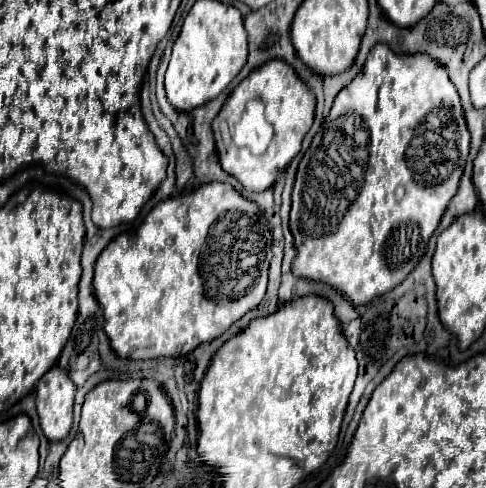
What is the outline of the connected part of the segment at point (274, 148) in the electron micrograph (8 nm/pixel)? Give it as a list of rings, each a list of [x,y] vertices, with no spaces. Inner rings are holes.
[[[271,60],[271,62],[267,62],[267,64],[263,64],[263,66],[259,66],[259,68],[255,68],[255,70],[253,70],[253,72],[251,72],[251,74],[249,74],[249,76],[247,76],[247,78],[245,78],[243,82],[239,82],[239,86],[237,86],[237,88],[233,90],[233,94],[229,96],[229,100],[225,102],[225,106],[221,108],[220,112],[218,113],[218,115],[213,121],[214,140],[215,140],[215,144],[217,144],[217,154],[219,154],[219,162],[221,162],[221,166],[223,166],[223,170],[225,170],[225,172],[229,172],[231,176],[235,176],[235,178],[237,178],[237,180],[239,180],[239,182],[241,182],[241,184],[243,184],[245,188],[247,188],[247,190],[267,190],[267,188],[271,188],[271,186],[275,184],[275,180],[277,180],[277,176],[279,176],[279,174],[281,174],[281,172],[283,172],[283,170],[285,170],[285,168],[289,166],[289,162],[293,160],[293,156],[295,156],[295,154],[297,154],[297,152],[301,150],[301,142],[303,142],[303,138],[305,138],[305,134],[309,132],[309,128],[311,128],[311,124],[313,124],[313,112],[315,112],[315,96],[311,94],[311,90],[307,90],[307,88],[303,86],[303,82],[299,82],[299,76],[297,76],[297,74],[295,74],[295,72],[291,70],[291,66],[287,66],[287,62],[283,62],[283,60]],[[255,98],[263,102],[265,106],[265,120],[267,120],[267,122],[269,122],[269,124],[273,126],[273,130],[275,130],[275,134],[273,134],[273,138],[271,138],[271,142],[269,142],[269,146],[267,146],[267,150],[265,150],[263,154],[234,154],[234,150],[232,151],[230,148],[231,142],[232,142],[232,129],[237,123],[240,122],[240,120],[244,116],[247,104],[250,101],[255,100]]]

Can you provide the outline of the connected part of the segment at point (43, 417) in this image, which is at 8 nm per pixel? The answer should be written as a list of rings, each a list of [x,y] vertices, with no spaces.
[[[53,366],[37,384],[37,414],[41,428],[51,442],[63,440],[73,424],[75,384],[69,374]]]

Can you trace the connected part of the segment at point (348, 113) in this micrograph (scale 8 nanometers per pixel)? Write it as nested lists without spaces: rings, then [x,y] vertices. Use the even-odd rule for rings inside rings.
[[[377,44],[369,52],[363,70],[337,94],[329,116],[323,120],[319,132],[313,136],[309,150],[301,158],[297,178],[295,178],[295,188],[293,188],[293,206],[291,206],[291,222],[289,222],[291,234],[295,238],[295,250],[297,250],[293,262],[293,274],[305,280],[317,280],[329,284],[337,288],[353,304],[367,304],[373,298],[399,286],[407,278],[407,274],[419,264],[421,256],[427,250],[427,242],[431,234],[439,226],[439,220],[449,200],[455,196],[459,178],[463,174],[463,162],[467,158],[467,152],[469,152],[469,130],[465,124],[457,88],[449,80],[447,70],[427,54],[395,54],[385,44]]]

